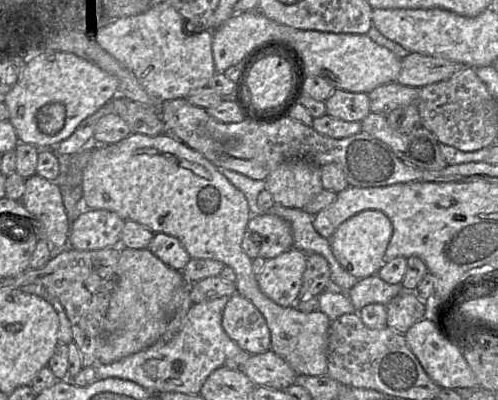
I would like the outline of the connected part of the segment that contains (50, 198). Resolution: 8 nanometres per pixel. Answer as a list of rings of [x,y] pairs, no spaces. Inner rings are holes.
[[[38,174],[25,180],[25,192],[21,199],[24,207],[33,214],[42,227],[42,235],[53,249],[60,253],[69,247],[71,223],[57,182]]]

